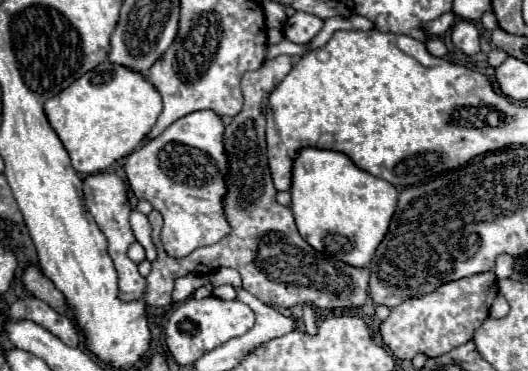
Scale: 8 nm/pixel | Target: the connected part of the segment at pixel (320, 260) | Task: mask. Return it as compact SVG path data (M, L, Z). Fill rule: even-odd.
M278 56L262 64L262 68L254 72L246 72L242 76L242 94L244 106L230 120L224 132L224 150L228 156L228 174L224 176L226 194L224 202L224 218L230 224L230 232L216 244L196 248L192 254L184 258L170 258L160 242L162 214L152 210L148 220L152 224L152 240L158 250L158 258L152 262L152 270L146 278L146 304L150 306L170 306L172 304L172 288L174 280L186 274L210 274L216 268L228 266L236 268L242 276L242 284L248 292L252 292L258 300L270 306L296 306L296 304L312 304L320 310L334 308L360 308L368 298L368 278L370 272L366 268L354 268L340 260L334 260L322 252L316 252L296 230L292 210L288 206L280 206L276 202L276 188L272 184L268 158L266 158L266 102L270 92L282 82L282 78L290 72L292 58Z

